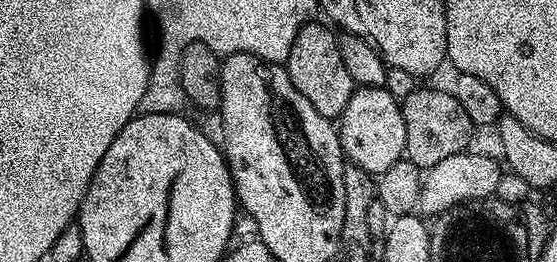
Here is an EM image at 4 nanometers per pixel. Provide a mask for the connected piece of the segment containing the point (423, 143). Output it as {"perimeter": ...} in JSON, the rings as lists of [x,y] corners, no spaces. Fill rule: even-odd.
{"perimeter":[[[418,86],[407,98],[400,100],[400,105],[403,125],[407,129],[405,155],[416,167],[428,169],[470,146],[469,138],[475,126],[452,90],[436,91],[433,87]]]}

